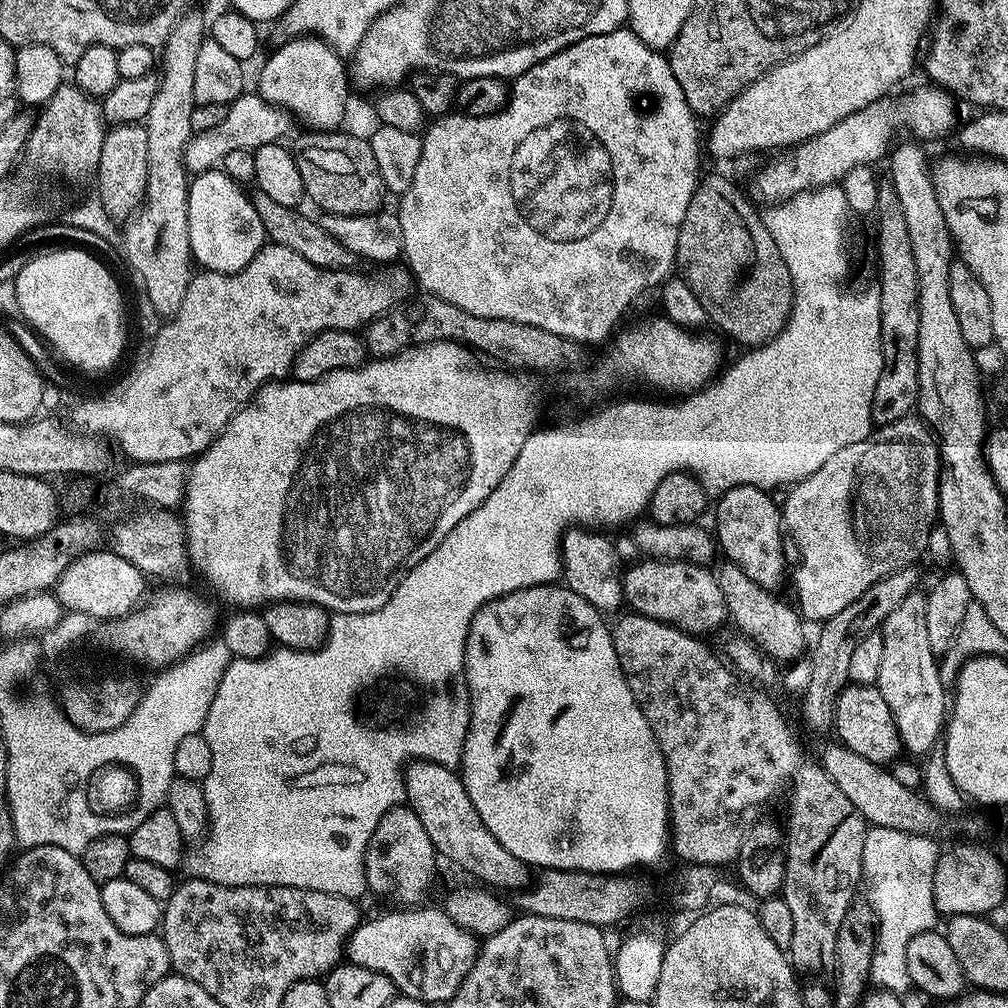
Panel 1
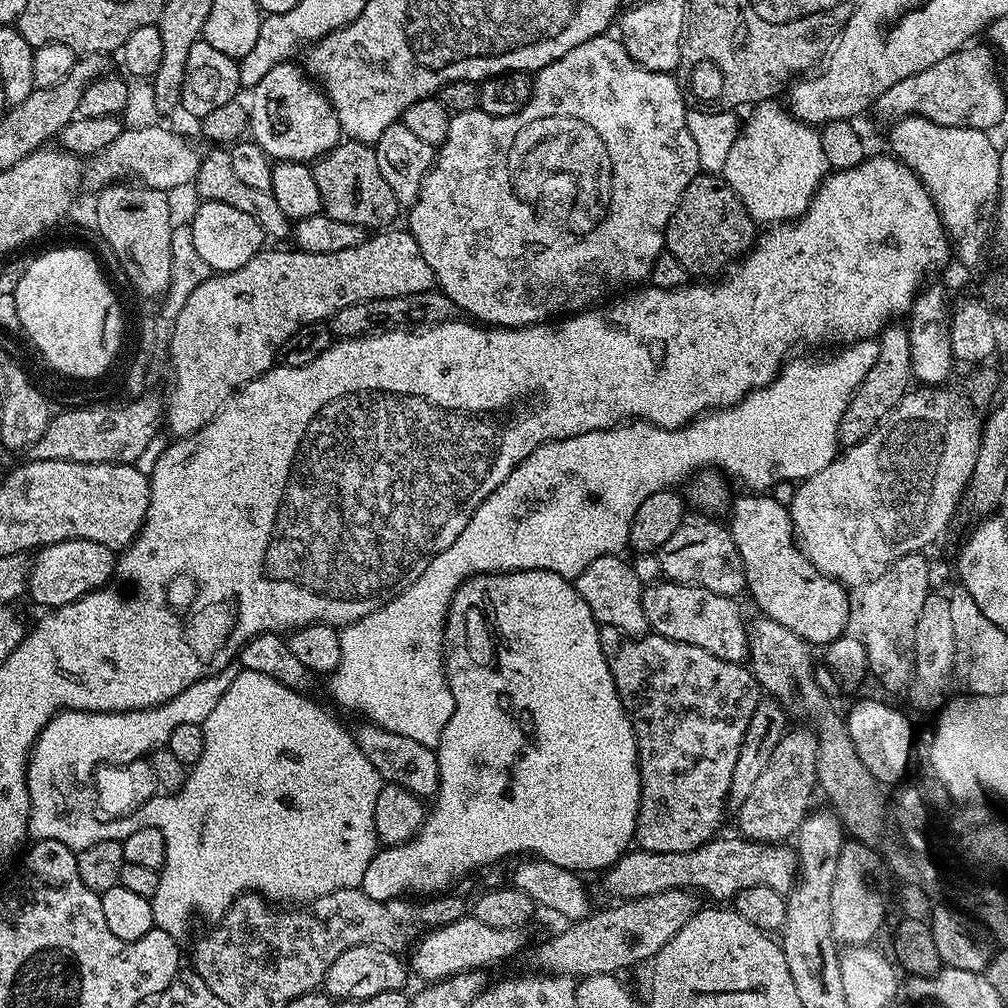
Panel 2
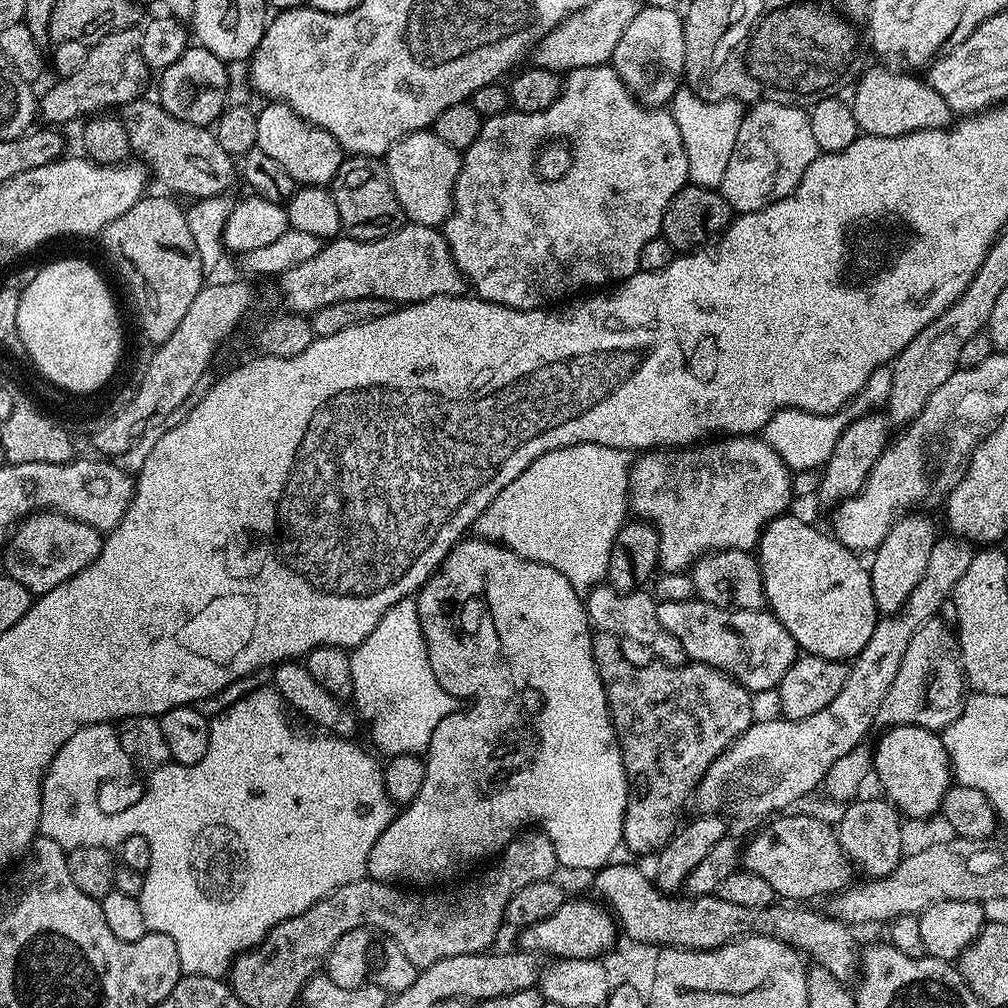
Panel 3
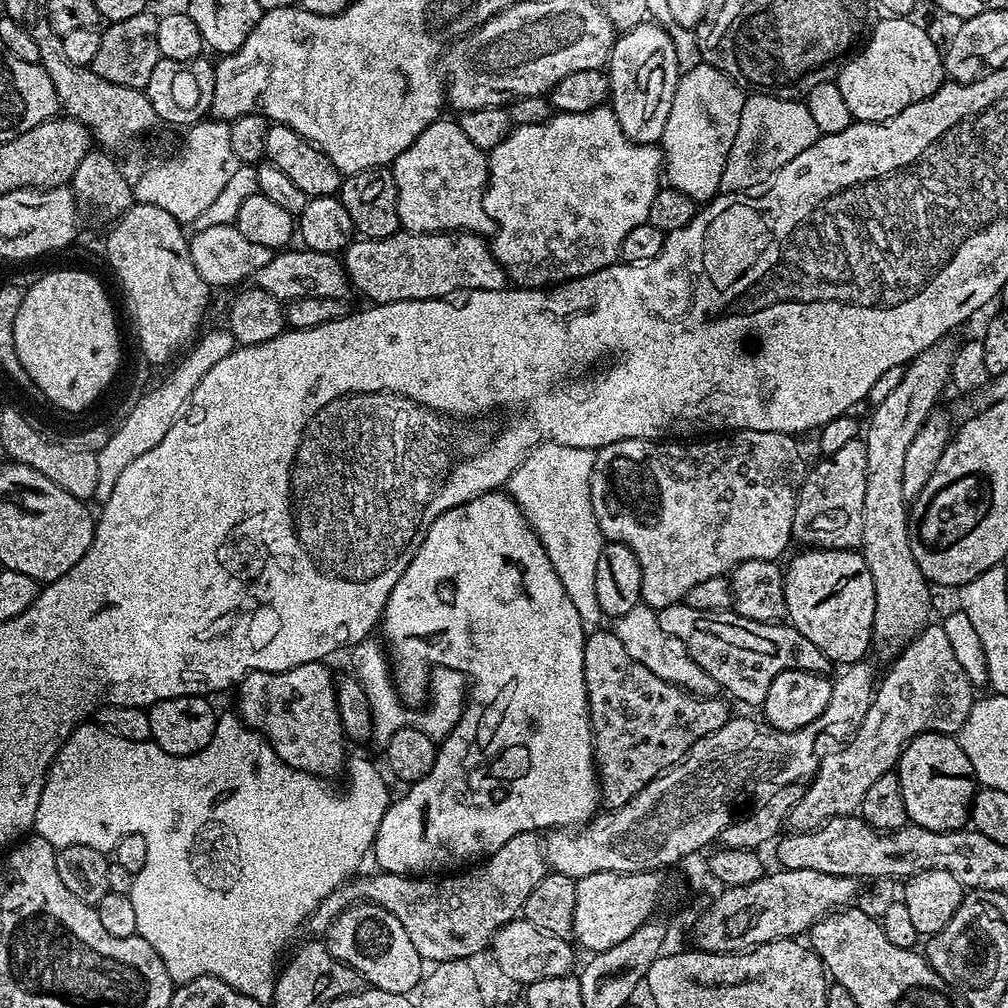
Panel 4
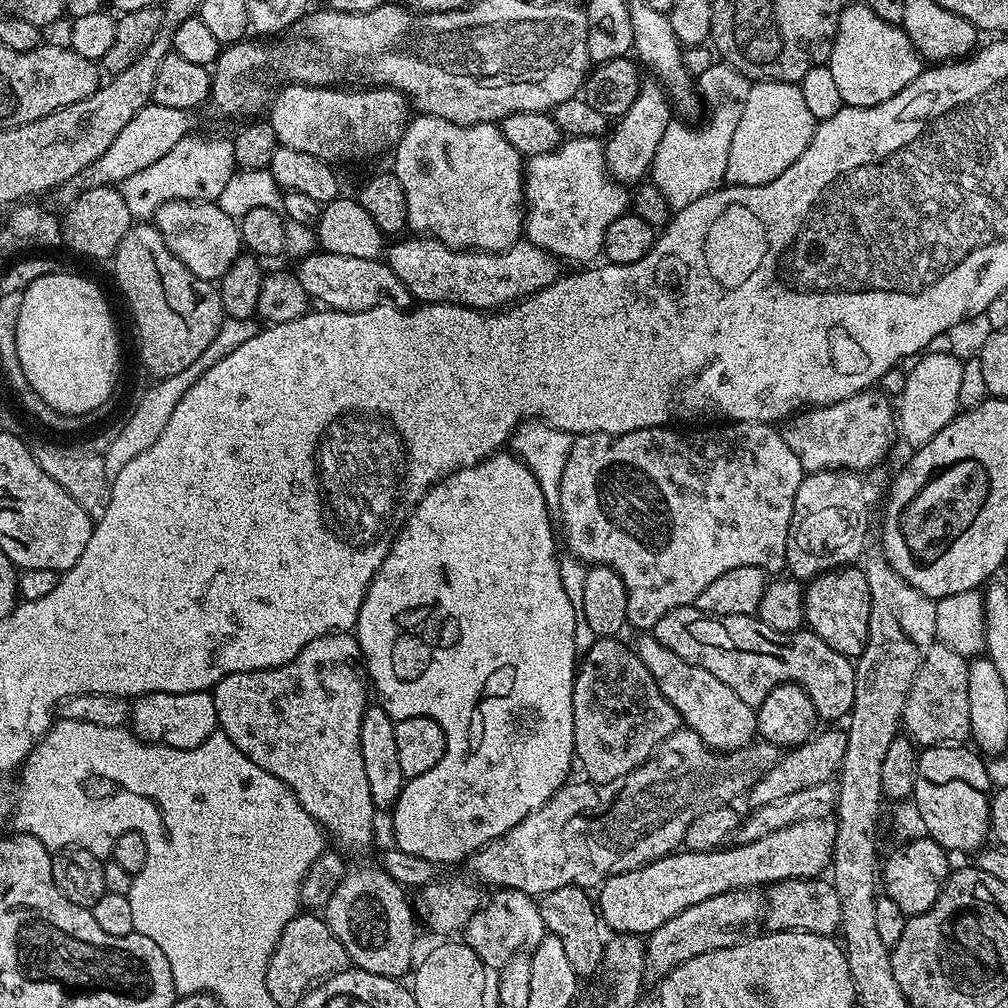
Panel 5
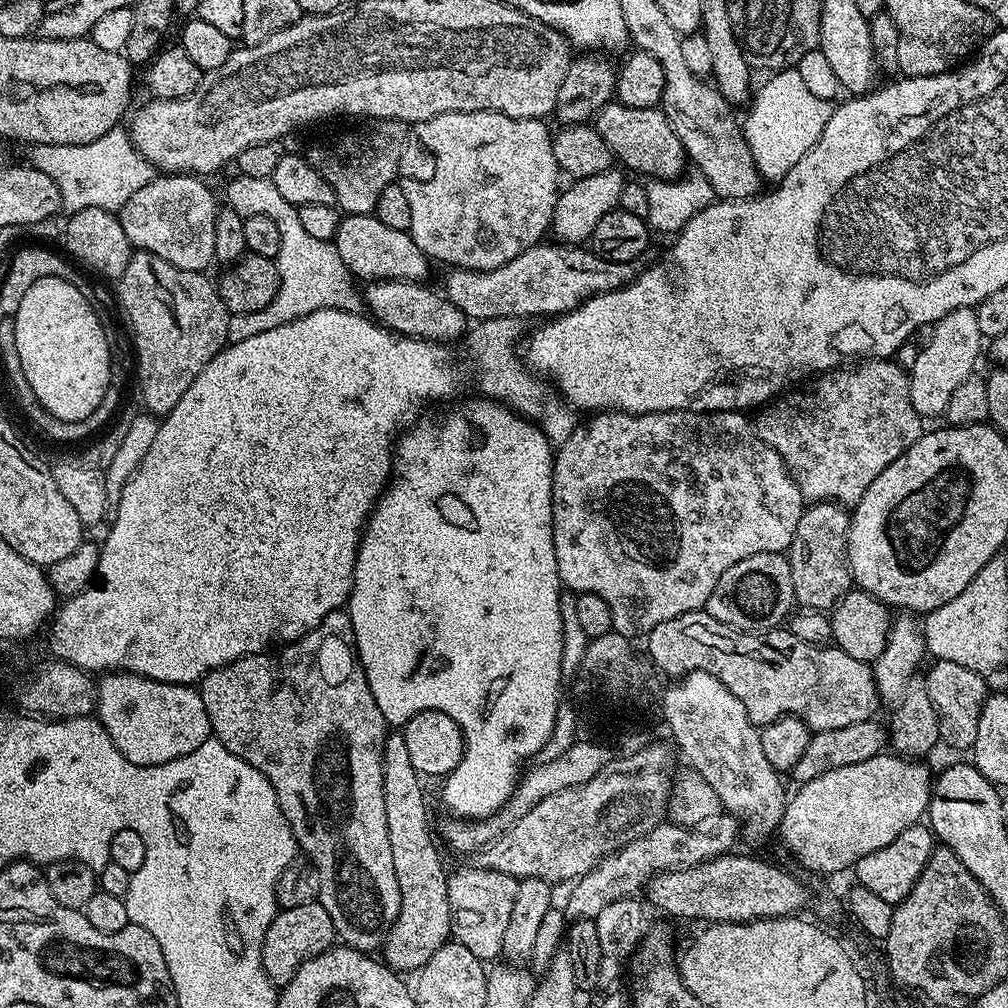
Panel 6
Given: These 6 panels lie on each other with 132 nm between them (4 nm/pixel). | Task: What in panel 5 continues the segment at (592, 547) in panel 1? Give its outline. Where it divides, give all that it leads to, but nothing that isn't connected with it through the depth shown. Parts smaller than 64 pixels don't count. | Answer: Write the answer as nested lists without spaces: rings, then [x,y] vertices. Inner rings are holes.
[[[640,634],[634,641],[634,647],[638,658],[642,658],[642,666],[650,670],[654,682],[658,682],[658,690],[678,710],[683,727],[688,728],[694,734],[702,738],[708,747],[715,748],[717,752],[733,752],[739,748],[753,743],[757,735],[756,708],[751,704],[742,702],[726,682],[714,678],[710,670],[702,670],[674,654],[658,638],[651,634]]]

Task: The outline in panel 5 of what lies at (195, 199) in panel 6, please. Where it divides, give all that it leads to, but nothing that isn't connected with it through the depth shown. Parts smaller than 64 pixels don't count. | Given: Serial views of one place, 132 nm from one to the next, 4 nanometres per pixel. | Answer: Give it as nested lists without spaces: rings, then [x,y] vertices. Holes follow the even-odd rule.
[[[194,200],[166,201],[155,212],[154,223],[166,246],[198,278],[220,281],[230,266],[242,255],[237,217],[226,214],[219,203]]]

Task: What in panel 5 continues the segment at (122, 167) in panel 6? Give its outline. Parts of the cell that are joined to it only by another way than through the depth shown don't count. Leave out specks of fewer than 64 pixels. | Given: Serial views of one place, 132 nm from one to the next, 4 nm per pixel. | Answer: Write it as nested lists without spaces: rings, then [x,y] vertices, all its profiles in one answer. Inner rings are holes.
[[[189,134],[165,157],[124,179],[119,190],[133,219],[148,220],[166,201],[219,201],[223,187],[235,171],[237,167],[231,139],[206,140],[200,134]]]

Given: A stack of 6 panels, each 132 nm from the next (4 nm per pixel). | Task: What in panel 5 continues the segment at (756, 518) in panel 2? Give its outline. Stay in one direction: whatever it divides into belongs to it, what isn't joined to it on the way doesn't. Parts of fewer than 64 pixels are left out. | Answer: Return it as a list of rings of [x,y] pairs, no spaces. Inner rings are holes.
[[[845,566],[823,572],[803,589],[803,601],[807,627],[826,646],[849,658],[862,654],[870,626],[870,586],[863,567]]]

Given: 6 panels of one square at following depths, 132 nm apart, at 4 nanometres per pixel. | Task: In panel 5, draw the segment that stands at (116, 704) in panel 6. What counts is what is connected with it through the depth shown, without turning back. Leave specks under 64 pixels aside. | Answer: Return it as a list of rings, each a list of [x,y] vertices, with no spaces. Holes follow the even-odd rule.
[[[211,691],[151,692],[145,696],[137,696],[130,704],[130,728],[141,740],[150,744],[165,744],[171,748],[197,748],[218,728]]]

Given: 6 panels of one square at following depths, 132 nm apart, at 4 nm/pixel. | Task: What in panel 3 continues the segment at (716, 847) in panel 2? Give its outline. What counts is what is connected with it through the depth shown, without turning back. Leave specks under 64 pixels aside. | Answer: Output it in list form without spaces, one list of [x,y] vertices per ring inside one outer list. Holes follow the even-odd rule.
[[[780,814],[775,817],[749,844],[745,843],[742,848],[742,864],[745,869],[758,878],[763,878],[776,892],[777,897],[788,902],[808,902],[811,896],[824,896],[835,894],[847,887],[848,880],[854,873],[853,865],[844,855],[842,846],[836,837],[836,829],[830,823],[819,820],[816,816],[788,816],[792,814]]]

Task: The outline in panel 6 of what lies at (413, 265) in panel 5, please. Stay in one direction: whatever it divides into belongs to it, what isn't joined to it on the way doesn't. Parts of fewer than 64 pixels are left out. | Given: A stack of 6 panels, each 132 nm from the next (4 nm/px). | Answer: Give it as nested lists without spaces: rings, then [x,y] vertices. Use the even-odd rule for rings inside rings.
[[[559,242],[548,243],[533,244],[531,248],[518,254],[518,258],[485,272],[468,272],[464,268],[452,268],[449,271],[449,276],[444,280],[442,291],[448,300],[454,302],[454,306],[458,306],[458,310],[462,310],[472,322],[489,320],[490,318],[510,318],[511,316],[551,318],[561,316],[564,312],[573,312],[582,301],[588,300],[591,296],[597,296],[610,290],[618,290],[623,284],[632,283],[638,275],[638,268],[636,268],[635,263],[610,262],[584,246],[573,246]]]

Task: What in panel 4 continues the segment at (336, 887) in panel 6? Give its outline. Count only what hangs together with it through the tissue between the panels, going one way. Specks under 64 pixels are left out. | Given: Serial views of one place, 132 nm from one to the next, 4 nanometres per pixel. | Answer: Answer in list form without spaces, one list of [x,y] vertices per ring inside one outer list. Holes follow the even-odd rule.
[[[315,660],[285,672],[250,672],[240,681],[235,711],[282,758],[299,772],[329,778],[346,764],[346,737],[336,709],[336,682],[327,663]],[[351,904],[328,928],[326,943],[330,954],[355,970],[361,981],[390,994],[415,993],[426,975],[426,961],[414,950],[402,922],[377,904]]]

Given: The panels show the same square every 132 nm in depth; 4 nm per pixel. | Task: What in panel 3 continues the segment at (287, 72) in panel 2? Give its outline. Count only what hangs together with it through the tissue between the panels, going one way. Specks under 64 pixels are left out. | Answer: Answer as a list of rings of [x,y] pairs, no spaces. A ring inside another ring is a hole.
[[[268,102],[264,109],[256,112],[258,122],[258,138],[256,147],[261,148],[290,178],[296,180],[300,186],[328,186],[331,185],[334,174],[338,174],[338,166],[346,158],[346,153],[338,138],[330,134],[325,128],[303,120],[290,105],[283,102]]]

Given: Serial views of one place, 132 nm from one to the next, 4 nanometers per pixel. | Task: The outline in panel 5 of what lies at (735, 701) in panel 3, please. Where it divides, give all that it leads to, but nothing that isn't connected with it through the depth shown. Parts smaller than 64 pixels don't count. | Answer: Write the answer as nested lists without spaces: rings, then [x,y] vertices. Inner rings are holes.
[[[597,638],[588,650],[579,657],[574,690],[572,691],[572,713],[574,714],[574,756],[578,768],[585,772],[587,779],[593,784],[609,784],[642,766],[656,748],[670,734],[682,727],[678,710],[670,706],[670,702],[658,690],[658,682],[642,666],[642,658],[638,658],[635,647],[623,644],[620,638]]]

